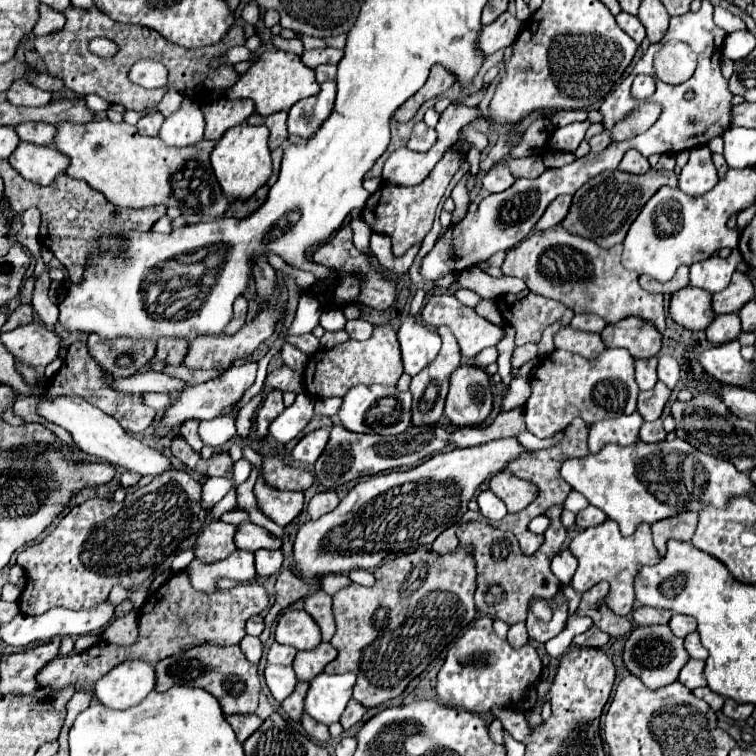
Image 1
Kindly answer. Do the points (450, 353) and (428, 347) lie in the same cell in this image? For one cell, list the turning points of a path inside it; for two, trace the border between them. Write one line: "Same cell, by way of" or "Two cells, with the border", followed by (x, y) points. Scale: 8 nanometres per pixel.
Two cells, with the border (411, 378), (418, 375), (422, 369), (427, 368), (433, 361), (433, 358), (436, 358), (436, 355), (440, 352), (442, 338), (438, 335), (436, 329)

